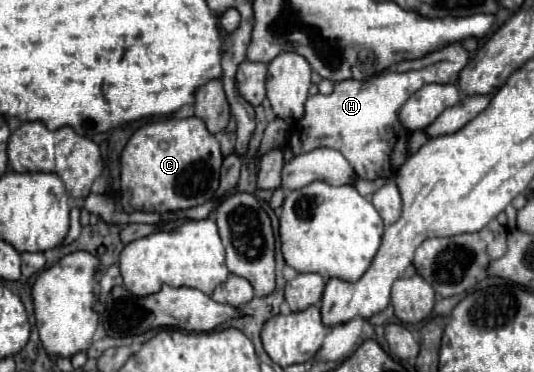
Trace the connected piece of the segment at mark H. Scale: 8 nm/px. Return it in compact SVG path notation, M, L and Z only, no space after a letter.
M461 44L447 46L447 50L437 50L435 54L427 54L427 58L403 60L399 64L393 64L391 70L371 76L367 78L367 82L365 80L339 82L329 96L323 94L309 96L305 104L305 116L297 120L289 130L289 146L293 146L291 148L293 154L297 156L311 152L313 148L327 146L339 150L347 158L347 162L355 168L357 176L363 180L375 180L377 176L393 178L393 174L407 158L409 132L401 126L397 118L403 102L407 102L407 98L425 84L431 82L455 84L459 66L463 66L459 62L453 62L457 58L467 58L467 52L463 50Z

